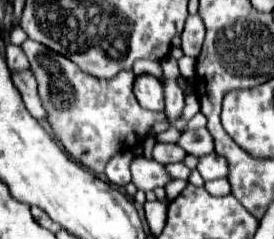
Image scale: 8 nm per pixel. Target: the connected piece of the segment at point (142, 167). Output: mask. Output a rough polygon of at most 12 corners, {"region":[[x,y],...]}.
{"region":[[145,156],[131,160],[137,190],[155,190],[171,178],[163,166]]}

